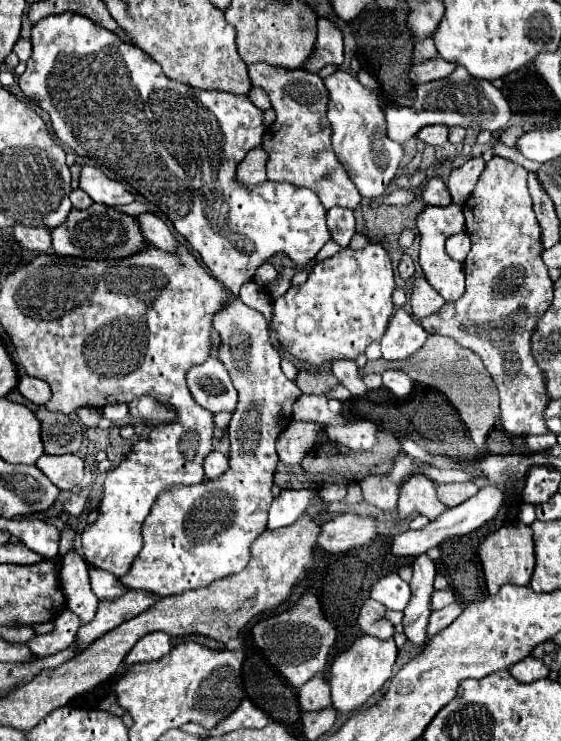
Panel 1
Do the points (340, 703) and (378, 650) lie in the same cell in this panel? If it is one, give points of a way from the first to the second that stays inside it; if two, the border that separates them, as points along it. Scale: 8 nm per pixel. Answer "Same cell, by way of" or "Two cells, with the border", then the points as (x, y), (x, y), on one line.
Same cell, by way of (347, 701), (368, 676), (372, 656)

